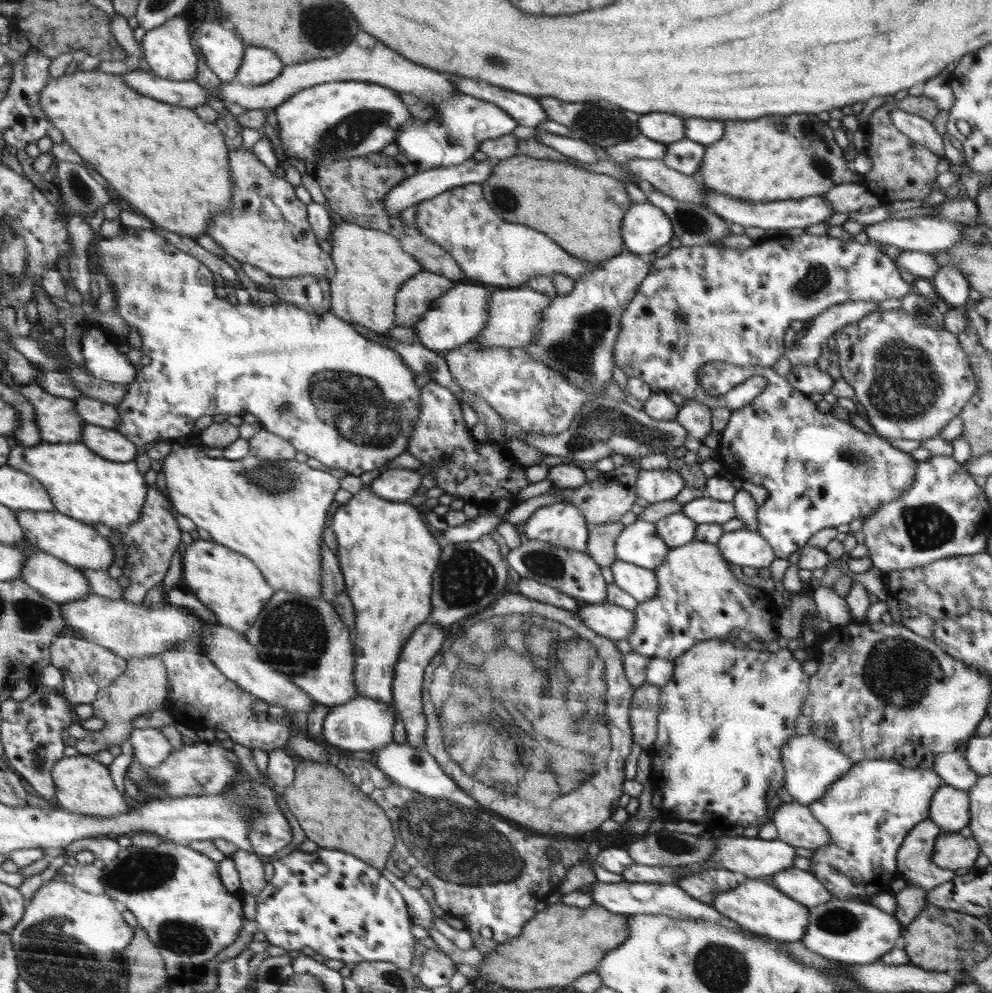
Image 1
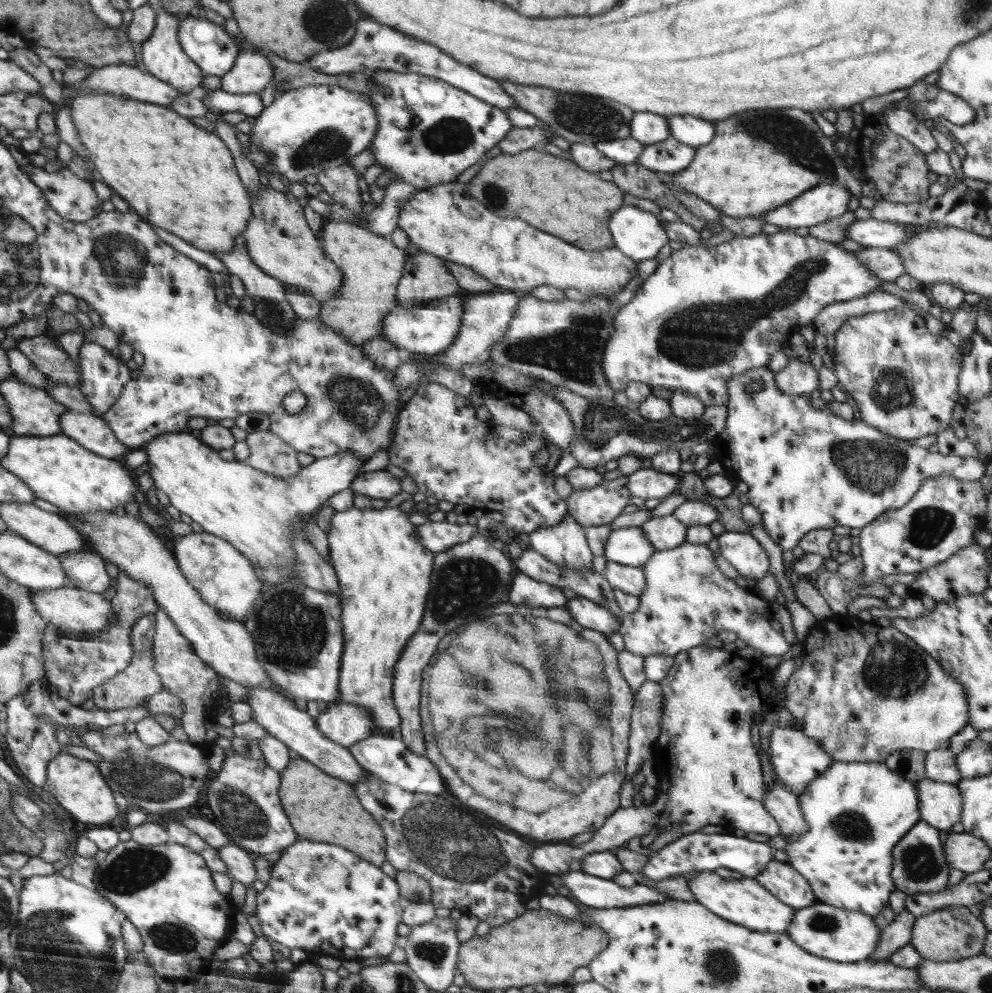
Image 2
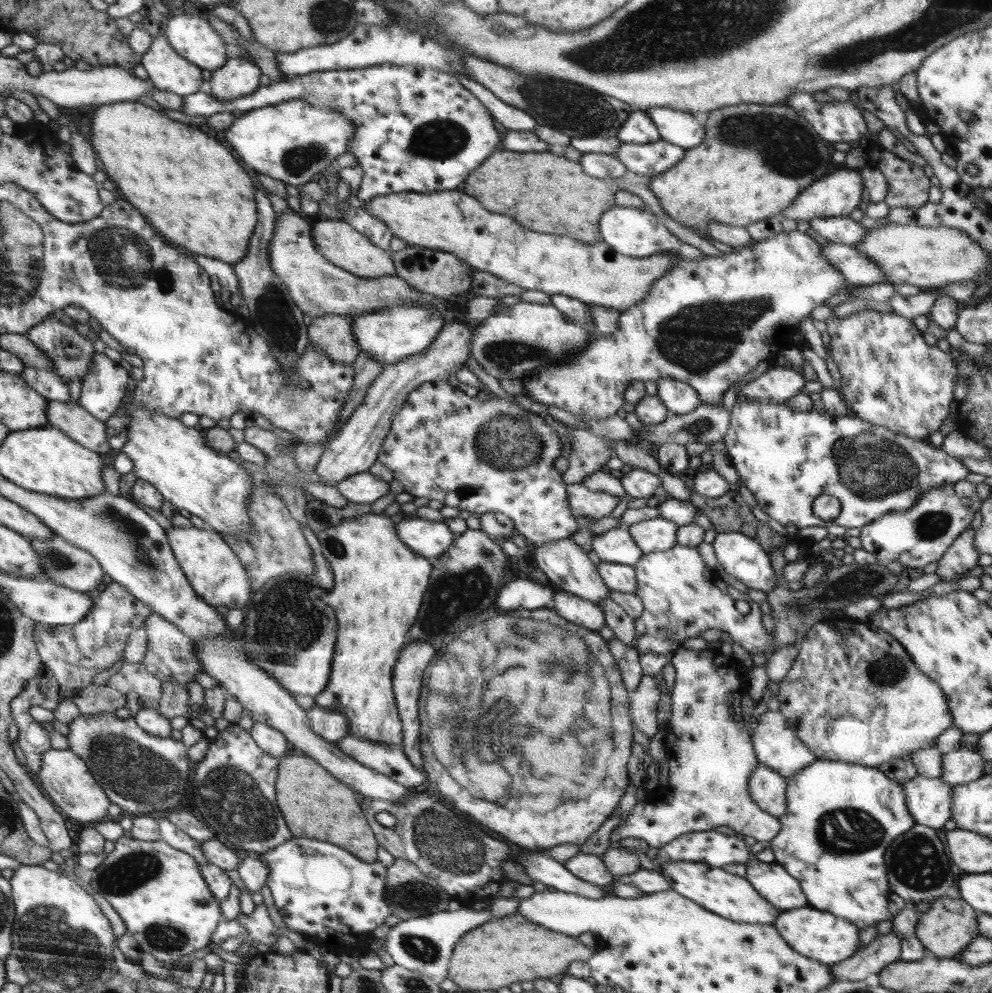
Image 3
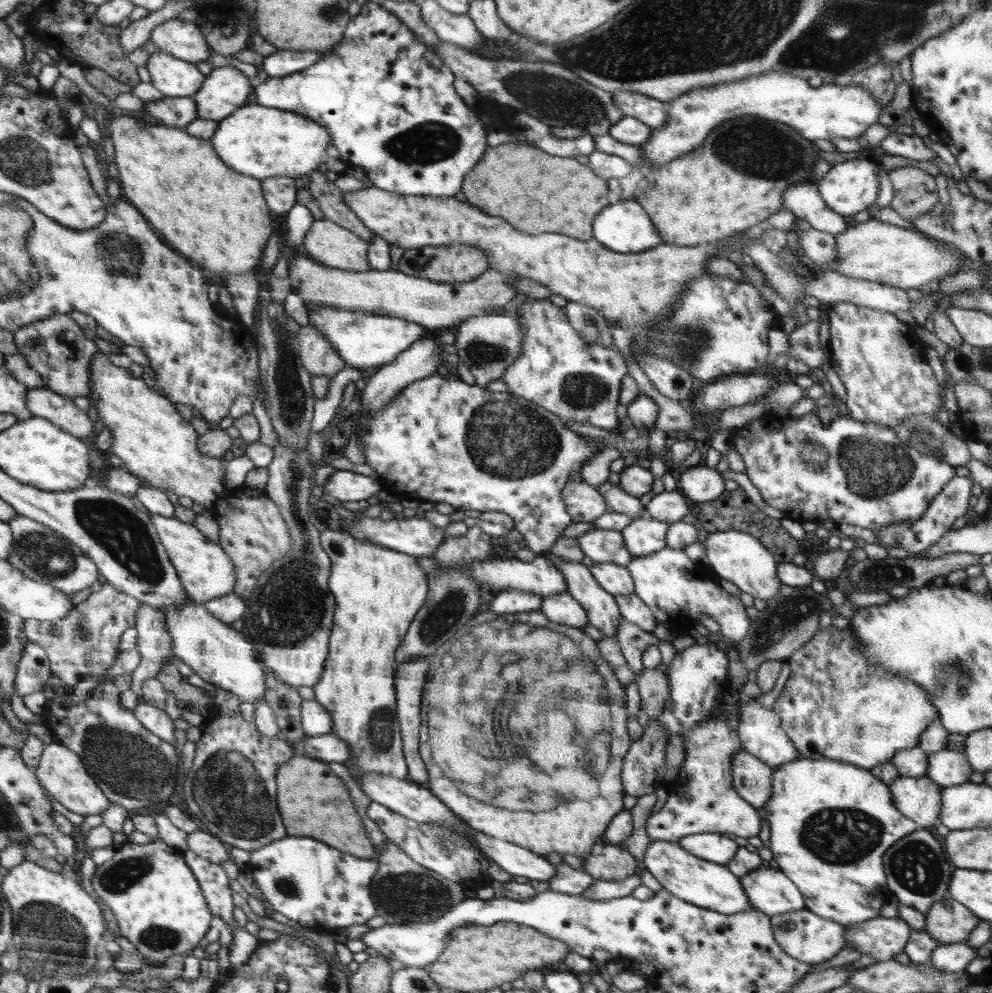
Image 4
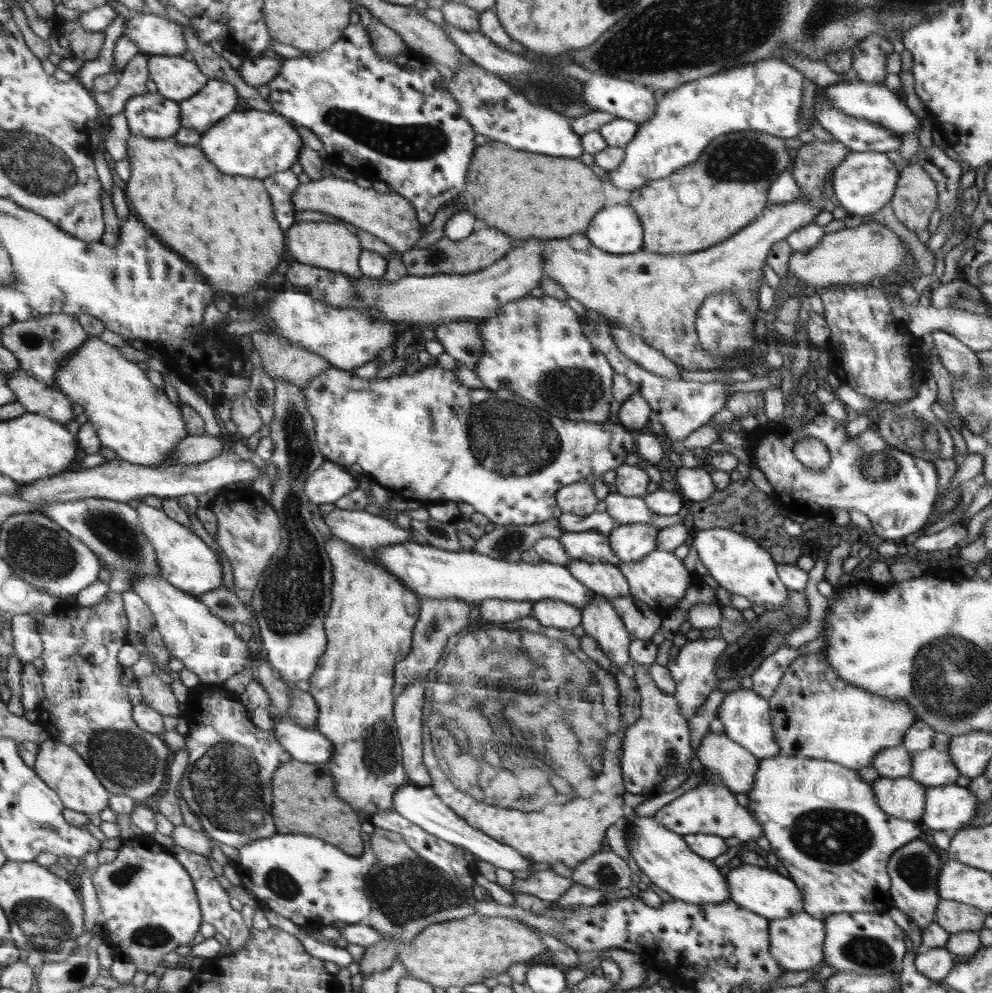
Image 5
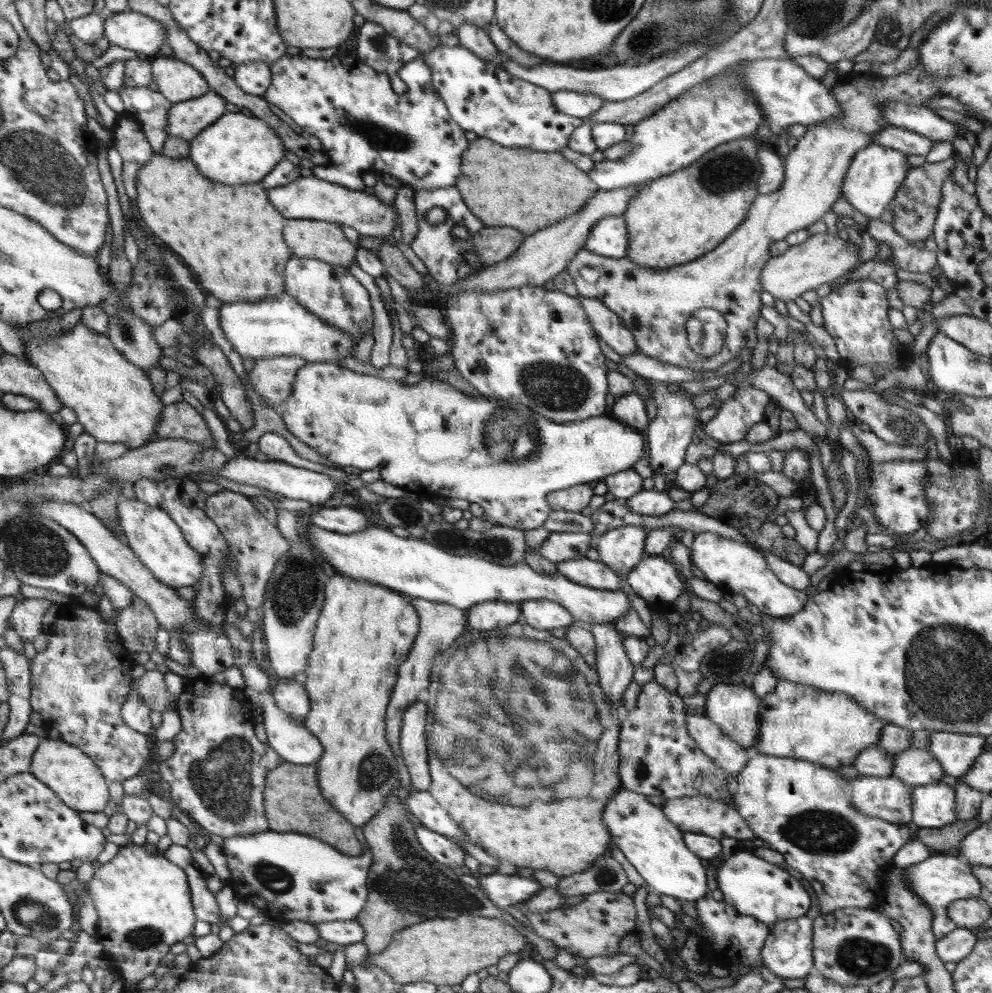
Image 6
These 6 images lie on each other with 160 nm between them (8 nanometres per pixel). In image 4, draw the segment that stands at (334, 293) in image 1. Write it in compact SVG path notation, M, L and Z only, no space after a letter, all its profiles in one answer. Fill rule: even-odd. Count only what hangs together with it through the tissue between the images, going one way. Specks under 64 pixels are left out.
M326 218L314 221L308 232L305 234L304 242L301 246L302 252L317 262L325 263L336 269L367 271L372 269L368 259L369 243L362 239L360 235L354 234L339 223L332 222ZM308 324L302 326L297 332L299 341L298 355L303 367L312 375L330 374L335 375L347 367L343 359L336 351L336 347L316 327Z

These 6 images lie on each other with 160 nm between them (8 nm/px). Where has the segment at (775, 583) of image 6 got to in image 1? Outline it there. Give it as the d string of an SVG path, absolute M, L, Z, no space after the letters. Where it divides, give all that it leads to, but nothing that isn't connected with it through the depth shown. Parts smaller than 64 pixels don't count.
M747 529L725 533L716 547L724 560L740 567L769 568L776 559L766 540L758 532Z

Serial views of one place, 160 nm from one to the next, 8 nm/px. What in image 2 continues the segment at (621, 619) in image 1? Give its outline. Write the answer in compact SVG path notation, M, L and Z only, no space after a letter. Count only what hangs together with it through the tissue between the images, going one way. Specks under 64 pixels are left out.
M569 595L569 604L565 608L586 630L598 630L610 636L613 632L618 632L622 626L622 622L612 611L588 598Z

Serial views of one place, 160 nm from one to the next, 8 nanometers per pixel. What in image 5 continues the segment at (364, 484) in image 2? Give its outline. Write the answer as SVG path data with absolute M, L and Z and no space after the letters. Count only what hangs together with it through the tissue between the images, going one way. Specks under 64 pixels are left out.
M324 461L324 464L307 476L303 485L308 500L316 507L335 503L348 492L356 491L356 480L348 472L344 472L338 463L332 461Z

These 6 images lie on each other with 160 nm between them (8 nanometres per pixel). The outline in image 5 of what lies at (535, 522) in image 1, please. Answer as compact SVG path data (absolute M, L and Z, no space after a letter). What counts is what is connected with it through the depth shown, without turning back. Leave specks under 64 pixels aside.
M593 593L590 604L582 608L582 628L586 635L596 639L602 652L609 659L612 673L629 664L630 636L622 619L604 595Z

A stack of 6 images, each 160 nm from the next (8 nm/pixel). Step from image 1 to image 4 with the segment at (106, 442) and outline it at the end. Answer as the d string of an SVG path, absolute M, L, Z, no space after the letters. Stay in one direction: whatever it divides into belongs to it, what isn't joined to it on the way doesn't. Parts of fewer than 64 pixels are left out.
M47 387L33 388L28 390L27 406L33 416L47 418L62 430L79 437L87 437L94 444L90 438L94 422L86 411L74 405L73 398L58 394Z

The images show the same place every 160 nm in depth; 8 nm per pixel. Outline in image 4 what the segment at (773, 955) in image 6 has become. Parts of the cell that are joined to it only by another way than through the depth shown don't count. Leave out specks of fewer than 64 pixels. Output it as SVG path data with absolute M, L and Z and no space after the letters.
M804 908L798 911L790 911L769 917L773 927L775 941L792 958L806 964L816 964L830 960L836 956L845 946L845 927L839 922L822 918L814 912Z

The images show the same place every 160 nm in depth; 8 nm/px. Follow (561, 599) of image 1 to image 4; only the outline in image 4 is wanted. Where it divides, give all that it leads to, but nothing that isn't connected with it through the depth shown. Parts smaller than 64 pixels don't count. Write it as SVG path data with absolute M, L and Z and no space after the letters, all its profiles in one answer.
M506 590L494 594L496 596L494 596L489 609L498 615L536 611L541 608L545 600L542 595L520 590Z

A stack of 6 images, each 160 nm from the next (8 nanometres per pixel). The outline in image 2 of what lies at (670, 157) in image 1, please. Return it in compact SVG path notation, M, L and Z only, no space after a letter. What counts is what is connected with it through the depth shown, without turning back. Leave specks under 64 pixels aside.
M670 136L662 142L645 145L637 163L658 174L674 174L682 172L692 162L695 152L694 147Z

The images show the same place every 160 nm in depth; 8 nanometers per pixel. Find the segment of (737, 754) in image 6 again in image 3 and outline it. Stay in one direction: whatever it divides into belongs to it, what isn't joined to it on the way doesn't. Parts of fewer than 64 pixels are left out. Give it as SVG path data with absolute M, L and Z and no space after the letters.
M757 763L748 781L749 795L762 811L781 817L786 814L787 778L769 766Z

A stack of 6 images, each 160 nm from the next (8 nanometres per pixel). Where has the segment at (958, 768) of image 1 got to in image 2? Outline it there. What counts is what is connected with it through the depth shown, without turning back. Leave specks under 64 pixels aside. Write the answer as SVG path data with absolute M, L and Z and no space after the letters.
M948 748L927 752L924 759L925 778L956 785L962 778L955 756Z

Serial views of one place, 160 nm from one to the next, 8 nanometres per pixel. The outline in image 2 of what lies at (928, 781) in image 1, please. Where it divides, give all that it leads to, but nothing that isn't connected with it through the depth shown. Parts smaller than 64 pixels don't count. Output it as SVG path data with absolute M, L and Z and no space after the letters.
M835 761L810 782L798 801L809 831L783 836L787 863L806 878L818 902L847 910L859 910L875 917L889 904L888 896L895 890L891 877L892 849L920 821L917 781L894 774L885 763Z

